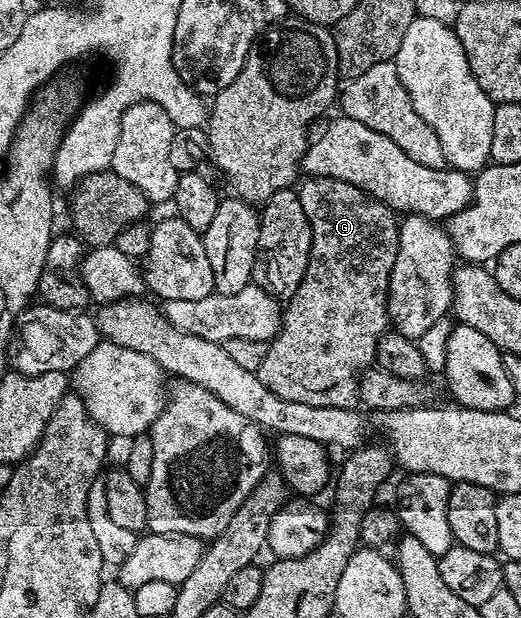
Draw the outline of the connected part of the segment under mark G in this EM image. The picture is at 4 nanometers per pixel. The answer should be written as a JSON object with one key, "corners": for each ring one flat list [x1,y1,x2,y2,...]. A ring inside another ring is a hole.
{"corners":[[317,175,303,181,298,194,306,221,310,221,310,261,298,289,283,308,279,332,268,343,266,357,262,357,262,365,258,365,255,373,270,393,286,401,298,401,298,405,352,407,358,399,362,369,375,364,379,338,390,327,388,282,398,253,398,215,382,201,346,181]]}

